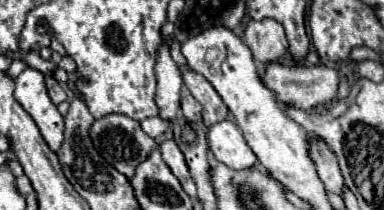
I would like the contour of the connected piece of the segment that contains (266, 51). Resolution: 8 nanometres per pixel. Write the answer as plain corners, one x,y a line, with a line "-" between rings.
251,20
245,28
245,44
251,48
253,58
261,64
271,64
287,52
285,30
277,20

